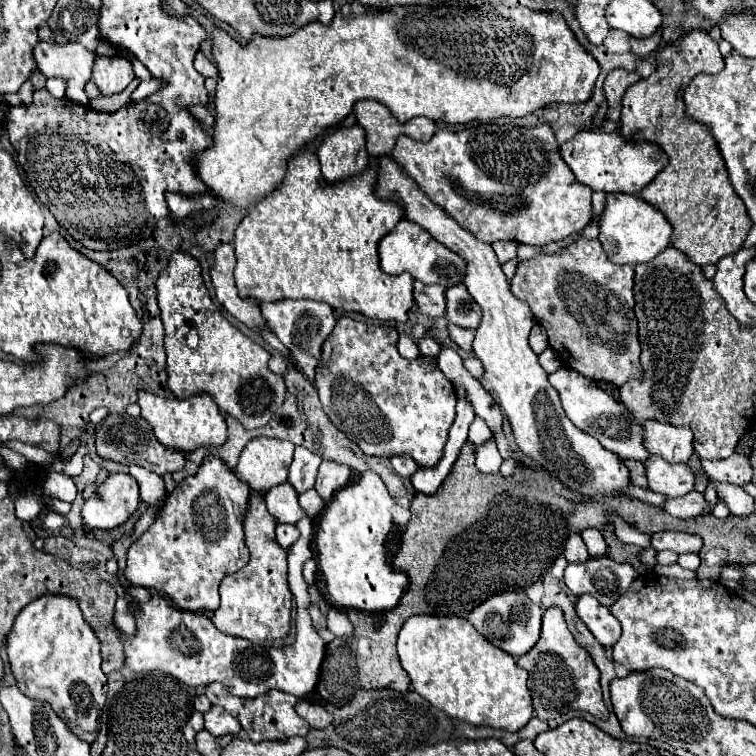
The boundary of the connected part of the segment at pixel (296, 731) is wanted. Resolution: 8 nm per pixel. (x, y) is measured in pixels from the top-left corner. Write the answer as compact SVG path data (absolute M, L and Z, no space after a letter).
M210 684L206 688L206 698L212 704L222 706L226 712L230 712L234 718L240 720L242 730L250 736L250 740L254 742L264 742L264 740L284 740L290 736L306 736L310 726L308 722L304 722L304 718L300 718L294 710L298 698L280 690L270 690L264 696L256 696L256 698L238 698L234 694L230 694L222 684Z

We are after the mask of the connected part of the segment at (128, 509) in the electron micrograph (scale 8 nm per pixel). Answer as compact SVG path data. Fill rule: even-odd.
M110 474L98 494L84 502L82 522L88 530L112 530L124 524L138 508L138 484L130 474Z

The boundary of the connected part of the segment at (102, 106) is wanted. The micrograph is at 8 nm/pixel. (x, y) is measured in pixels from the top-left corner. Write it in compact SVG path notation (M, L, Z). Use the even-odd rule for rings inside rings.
M137 77L128 85L128 87L119 94L112 96L102 96L90 99L90 106L100 112L115 112L129 102L132 92L140 84L141 80Z

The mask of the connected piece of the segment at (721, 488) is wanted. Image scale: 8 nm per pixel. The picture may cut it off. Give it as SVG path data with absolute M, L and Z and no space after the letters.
M702 472L702 476L706 478L706 482L710 486L714 486L718 500L722 500L728 506L732 516L740 516L742 518L742 516L750 516L752 514L754 498L750 494L746 494L742 486L734 486L734 484L728 484L728 482L716 482L716 480L708 478L704 472Z

